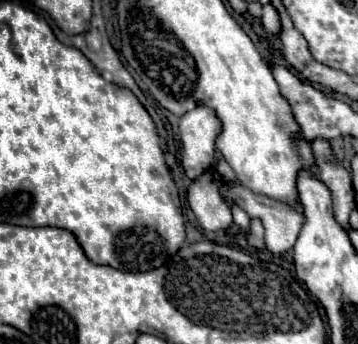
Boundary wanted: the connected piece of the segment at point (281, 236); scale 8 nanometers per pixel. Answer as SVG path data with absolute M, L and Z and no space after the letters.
M226 185L222 195L228 201L236 201L250 217L262 219L266 229L266 247L272 253L284 253L294 247L302 231L304 215L298 215L298 211L290 211L290 207L286 207L286 203L278 203L278 199L254 195L246 187Z

